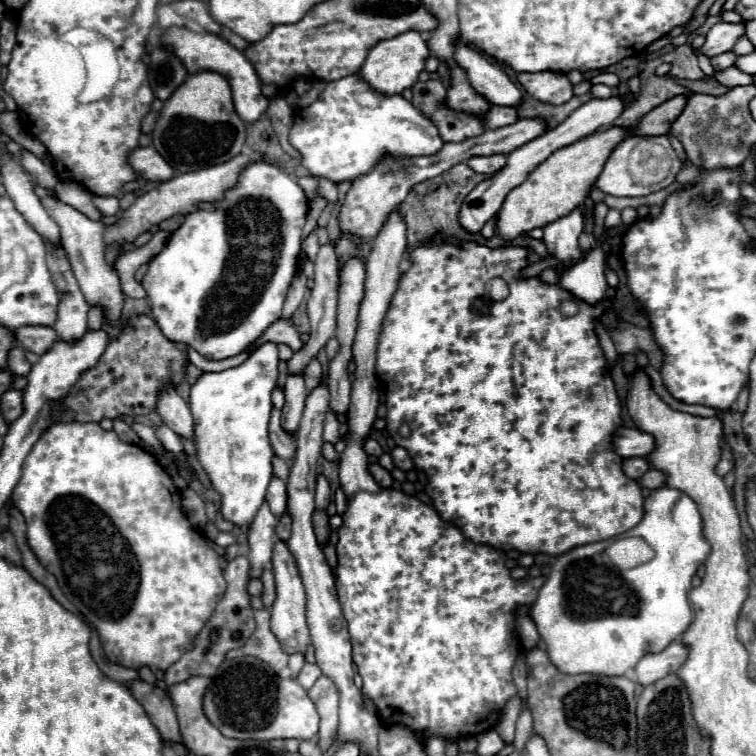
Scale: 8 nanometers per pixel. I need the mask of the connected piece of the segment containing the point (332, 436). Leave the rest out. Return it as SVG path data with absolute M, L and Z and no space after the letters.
M329 411L329 413L327 413L323 439L325 439L325 441L329 441L329 443L337 443L337 441L339 441L339 423L337 423L337 417L335 417L335 413L333 413L333 411Z

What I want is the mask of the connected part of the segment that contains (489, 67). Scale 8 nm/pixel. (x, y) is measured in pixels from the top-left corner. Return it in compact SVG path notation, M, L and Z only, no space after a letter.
M459 43L455 49L455 59L467 71L475 91L485 95L493 105L519 107L523 103L521 89L501 71L499 65L493 65L481 53Z

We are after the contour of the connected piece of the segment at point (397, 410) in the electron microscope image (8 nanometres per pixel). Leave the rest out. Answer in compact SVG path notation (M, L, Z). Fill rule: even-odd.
M423 243L415 249L409 249L409 257L413 259L411 269L401 277L399 287L393 295L391 307L383 321L379 347L377 347L377 377L387 385L387 431L395 439L399 447L405 447L415 467L425 471L427 475L427 495L433 501L439 517L457 525L465 537L477 541L481 545L491 545L501 551L517 549L521 553L549 553L561 555L569 549L593 541L611 539L633 529L643 517L643 495L637 481L629 479L621 469L621 457L615 453L611 437L621 427L621 403L615 393L615 385L611 377L605 373L605 357L599 345L599 339L593 331L593 319L599 317L609 303L603 301L597 307L589 307L587 303L577 299L579 311L573 317L565 317L561 309L561 301L573 299L573 295L559 285L547 285L539 277L519 279L519 271L529 263L529 249L523 247L503 247L489 249L475 243L465 243L465 247L457 249L453 245L429 245ZM493 277L503 277L509 285L509 297L503 301L493 301L485 289L485 285ZM401 425L409 425L409 437L399 435Z

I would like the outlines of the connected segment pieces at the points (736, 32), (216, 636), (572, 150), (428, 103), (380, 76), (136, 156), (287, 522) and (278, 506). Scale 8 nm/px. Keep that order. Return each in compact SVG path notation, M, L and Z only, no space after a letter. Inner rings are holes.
M719 21L717 25L713 25L709 29L709 33L705 35L705 43L697 49L693 49L695 55L707 55L709 59L715 57L715 55L721 55L725 51L729 51L735 41L745 33L743 29L743 23L725 23L725 21Z
M235 557L233 561L229 561L229 565L225 567L225 581L227 581L227 591L225 591L223 599L217 603L213 617L209 617L209 621L205 623L201 633L197 633L191 649L185 651L181 655L181 659L175 661L169 669L165 669L163 681L167 685L181 683L181 681L185 681L193 675L213 677L217 673L217 667L223 663L225 653L231 651L231 649L243 647L245 641L253 635L255 619L253 619L253 609L251 609L251 601L249 601L249 593L247 593L247 581L249 581L249 561L247 561L247 557Z
M609 127L591 133L589 137L557 149L549 159L545 159L535 171L529 173L529 177L515 187L503 201L501 211L497 213L497 233L505 241L513 241L515 237L529 233L537 227L549 225L549 221L555 221L557 217L563 217L565 213L571 213L577 209L589 189L593 187L595 179L599 177L607 157L615 149L615 145L625 139L627 129L621 127Z
M429 79L425 83L417 81L411 91L411 103L437 125L443 141L463 141L485 131L477 117L471 117L467 113L455 113L445 105L447 89L439 79Z
M417 31L401 33L389 41L379 41L369 51L365 63L359 69L359 75L371 89L377 89L379 93L385 93L385 95L397 95L419 79L419 73L423 71L427 57L429 57L429 49L427 49L427 43L423 41L421 33L417 33Z
M137 147L131 151L131 165L139 177L147 181L167 181L175 175L173 167L153 147Z
M285 513L285 515L281 515L279 525L277 525L277 537L279 537L281 541L287 541L289 535L291 535L291 517Z
M275 475L267 489L267 503L275 515L281 515L287 509L287 485L283 479L279 479Z

